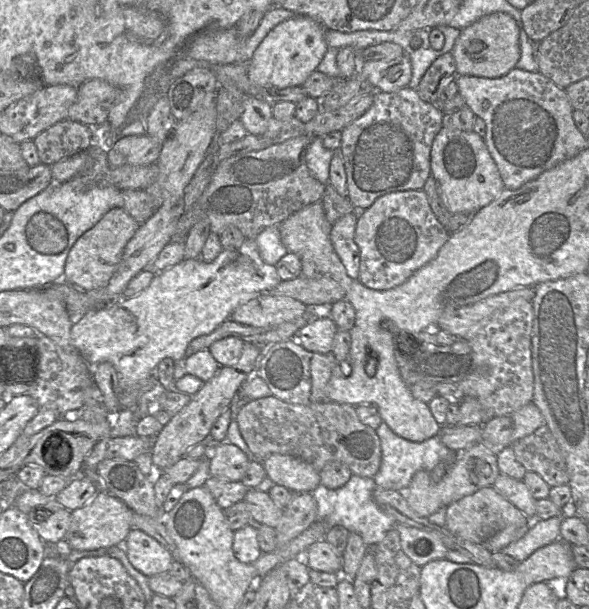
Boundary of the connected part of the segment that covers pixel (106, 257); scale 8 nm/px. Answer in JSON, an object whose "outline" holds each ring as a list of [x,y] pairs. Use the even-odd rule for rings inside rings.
{"outline":[[[123,208],[108,211],[80,236],[70,249],[64,268],[64,282],[84,291],[105,288],[119,266],[126,244],[139,226]]]}

